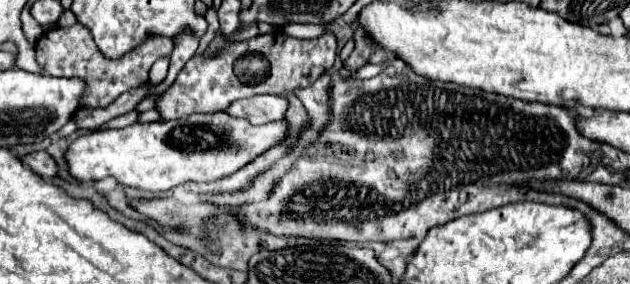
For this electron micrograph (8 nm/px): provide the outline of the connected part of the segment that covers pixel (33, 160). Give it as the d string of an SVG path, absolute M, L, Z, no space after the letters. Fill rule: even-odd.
M33 152L23 160L43 178L55 178L57 174L57 162L47 152Z

